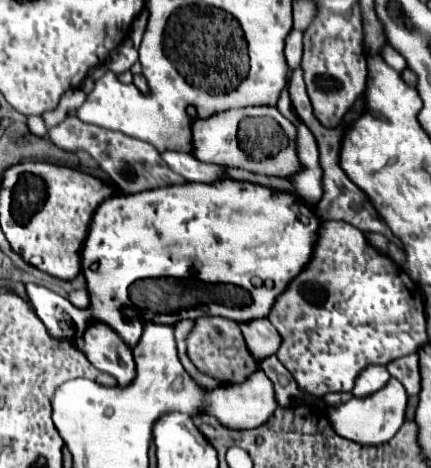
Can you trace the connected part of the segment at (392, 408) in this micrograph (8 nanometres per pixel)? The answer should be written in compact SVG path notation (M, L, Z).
M391 378L383 389L367 395L367 397L353 397L339 407L327 407L325 415L337 435L345 437L347 441L355 441L359 445L381 445L387 443L401 427L401 419L405 417L405 389L395 378Z

